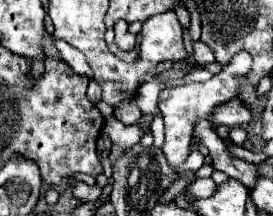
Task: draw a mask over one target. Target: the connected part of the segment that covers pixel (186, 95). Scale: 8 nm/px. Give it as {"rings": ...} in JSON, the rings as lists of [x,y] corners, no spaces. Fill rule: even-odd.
{"rings":[[[239,52],[233,56],[231,64],[227,64],[219,74],[211,76],[207,82],[191,82],[185,86],[177,88],[167,88],[159,94],[159,108],[165,120],[165,144],[163,144],[163,154],[171,168],[177,168],[185,162],[189,156],[189,142],[193,136],[193,122],[197,118],[211,118],[211,110],[225,104],[227,100],[233,100],[239,90],[239,78],[247,74],[251,68],[251,56],[247,52]]]}

